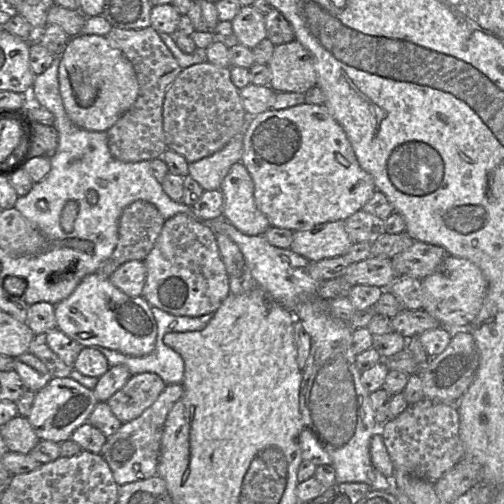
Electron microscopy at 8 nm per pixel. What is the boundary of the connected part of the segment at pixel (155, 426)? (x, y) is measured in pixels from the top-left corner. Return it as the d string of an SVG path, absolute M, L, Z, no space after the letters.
M182 384L166 385L156 401L144 410L139 417L123 423L116 433L106 437L107 439L100 455L109 465L112 476L118 486L157 475L164 423L169 410L180 399L182 393Z

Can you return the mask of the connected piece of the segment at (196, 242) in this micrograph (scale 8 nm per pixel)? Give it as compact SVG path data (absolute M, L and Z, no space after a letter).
M179 213L165 220L149 254L143 260L146 280L142 297L154 307L176 316L214 313L230 294L229 275L213 228L194 216Z

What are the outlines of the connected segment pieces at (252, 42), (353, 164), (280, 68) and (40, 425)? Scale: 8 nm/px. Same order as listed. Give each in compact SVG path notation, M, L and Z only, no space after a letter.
M251 5L241 6L231 24L238 43L250 49L266 38L264 14Z
M302 103L249 116L241 162L253 180L256 206L272 227L301 231L325 222L344 221L358 212L376 191L372 176L360 166L345 130L324 104Z
M296 39L275 45L266 64L270 69L269 86L275 92L304 93L317 83L313 56Z
M70 377L52 378L35 393L35 399L27 417L40 440L61 443L69 440L72 432L87 422L98 403L93 390L90 390Z

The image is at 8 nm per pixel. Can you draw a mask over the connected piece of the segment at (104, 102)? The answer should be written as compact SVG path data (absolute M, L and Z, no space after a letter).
M104 35L70 37L58 69L60 94L70 121L88 131L107 131L128 111L138 97L133 65Z

